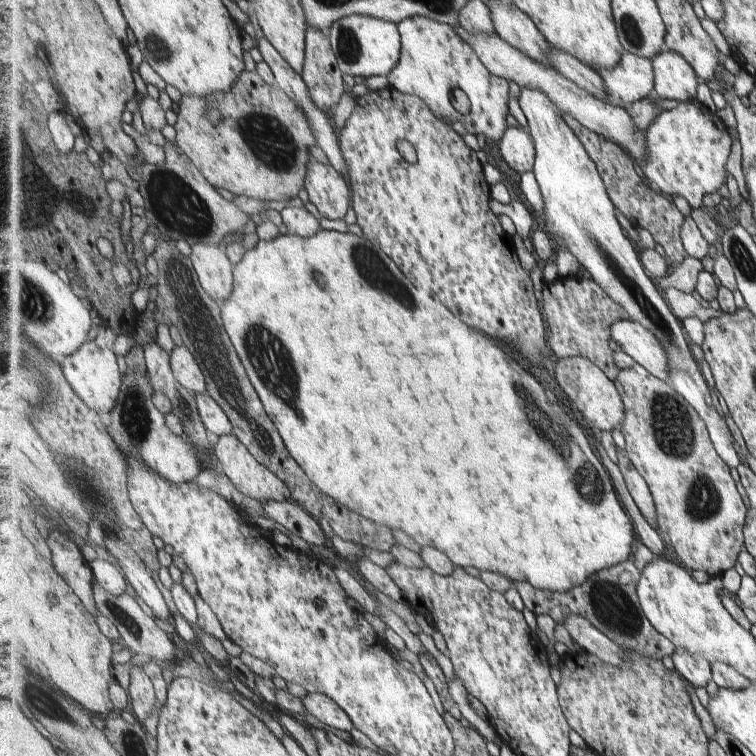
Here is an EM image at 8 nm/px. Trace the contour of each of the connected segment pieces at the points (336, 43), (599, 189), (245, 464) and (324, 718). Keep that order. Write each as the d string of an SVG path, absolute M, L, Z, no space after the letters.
M345 16L333 23L329 30L333 52L337 54L337 64L345 76L352 75L371 78L371 76L388 76L401 60L401 30L398 23L375 16Z
M520 88L518 101L527 116L529 132L536 144L533 173L545 203L544 227L548 234L553 238L561 238L593 280L629 312L631 319L659 338L669 358L669 383L699 412L721 458L731 468L737 469L741 465L741 458L735 446L735 438L727 420L715 405L716 399L701 374L701 367L698 370L697 360L691 352L691 341L681 320L672 311L663 289L645 270L635 243L625 236L595 160L589 156L585 144L563 118L563 110L551 100L547 92L537 88Z
M231 434L216 438L214 454L220 462L221 470L232 481L236 489L245 496L249 496L259 503L267 502L267 500L293 500L289 486L264 464L261 464L252 452L249 452L247 446L237 438L237 435Z
M308 692L303 698L302 704L306 707L308 713L322 721L323 724L346 732L356 728L344 708L341 708L340 704L337 704L335 700L329 698L329 695Z

